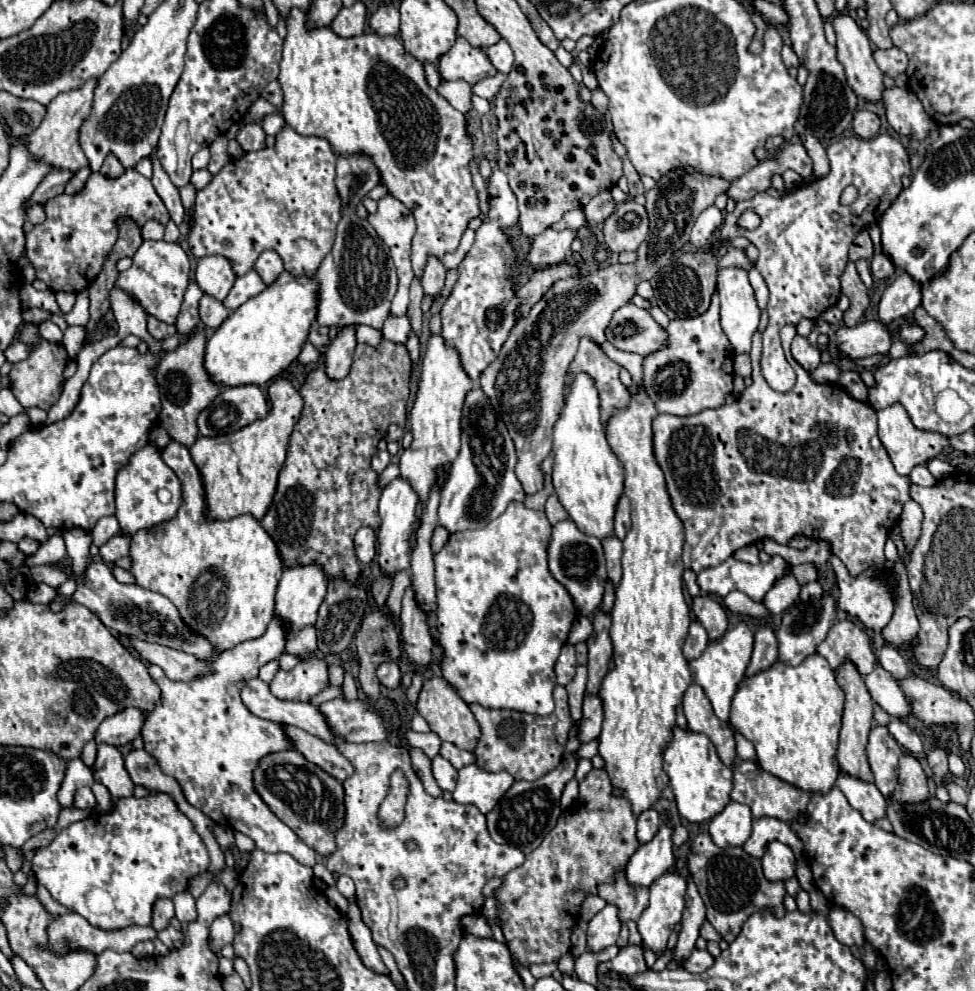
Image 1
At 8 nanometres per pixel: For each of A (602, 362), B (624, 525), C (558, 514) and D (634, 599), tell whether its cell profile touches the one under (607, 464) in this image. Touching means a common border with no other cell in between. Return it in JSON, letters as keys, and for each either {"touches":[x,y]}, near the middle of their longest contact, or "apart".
{"A":{"touches":[596,390]},"B":{"touches":[614,514]},"C":{"touches":[561,504]},"D":{"touches":[616,458]}}

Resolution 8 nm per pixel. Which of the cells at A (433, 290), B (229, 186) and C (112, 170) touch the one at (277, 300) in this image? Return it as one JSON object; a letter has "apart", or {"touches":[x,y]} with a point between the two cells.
{"A":"apart","B":{"touches":[298,275]},"C":"apart"}

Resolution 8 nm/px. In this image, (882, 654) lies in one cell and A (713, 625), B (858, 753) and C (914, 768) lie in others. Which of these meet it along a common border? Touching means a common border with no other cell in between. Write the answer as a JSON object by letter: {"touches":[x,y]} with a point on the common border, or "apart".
{"A":"apart","B":"apart","C":"apart"}

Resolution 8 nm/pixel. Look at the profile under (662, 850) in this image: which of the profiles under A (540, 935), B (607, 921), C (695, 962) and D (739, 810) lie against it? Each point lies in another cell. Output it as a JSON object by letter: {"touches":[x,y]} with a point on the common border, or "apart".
{"A":{"touches":[631,856]},"B":"apart","C":"apart","D":"apart"}

